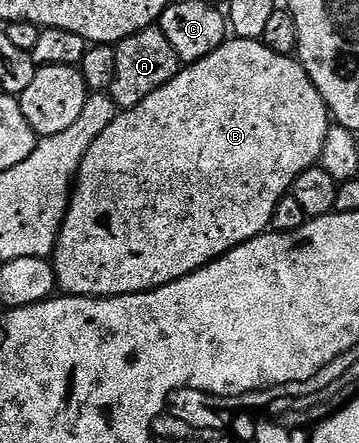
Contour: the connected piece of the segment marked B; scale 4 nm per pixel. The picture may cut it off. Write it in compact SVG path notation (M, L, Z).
M232 37L217 47L209 56L199 62L184 65L179 75L169 84L157 88L141 104L116 113L113 124L93 140L89 152L79 165L79 173L71 192L71 203L67 206L67 215L59 230L59 243L55 245L53 265L56 287L64 295L76 298L112 298L122 294L144 294L147 290L156 290L170 282L189 276L194 270L208 266L221 255L235 250L241 244L253 240L270 227L273 220L273 208L277 200L288 194L292 184L309 167L322 159L325 140L329 136L333 119L321 92L299 63L298 57L282 54L269 48L260 39Z

